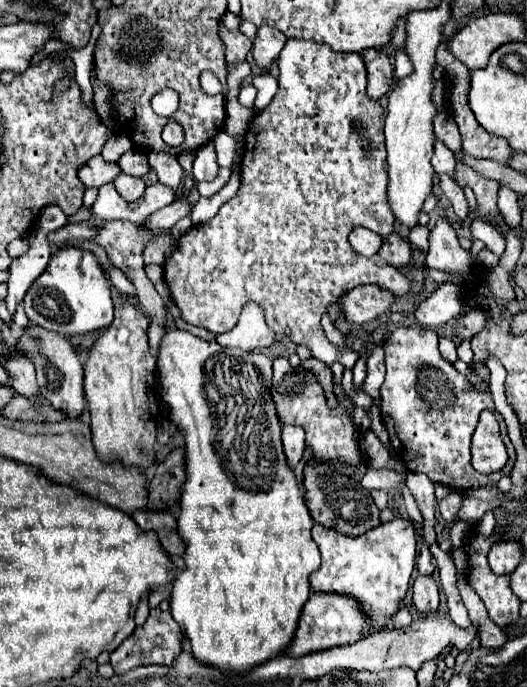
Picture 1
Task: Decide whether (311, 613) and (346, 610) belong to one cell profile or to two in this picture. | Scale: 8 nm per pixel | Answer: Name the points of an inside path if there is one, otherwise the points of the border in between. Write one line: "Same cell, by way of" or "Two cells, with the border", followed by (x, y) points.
Same cell, by way of (328, 602)

